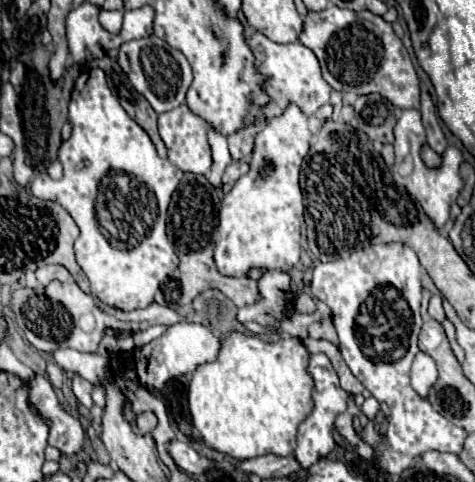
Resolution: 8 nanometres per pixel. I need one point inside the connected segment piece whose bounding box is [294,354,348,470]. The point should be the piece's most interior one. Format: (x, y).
(315, 439)

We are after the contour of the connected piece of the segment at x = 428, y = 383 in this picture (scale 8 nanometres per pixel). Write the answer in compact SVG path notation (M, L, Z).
M418 352L412 364L412 388L422 398L426 398L428 390L432 388L432 382L436 382L436 364L432 362L432 358L428 358L428 354Z

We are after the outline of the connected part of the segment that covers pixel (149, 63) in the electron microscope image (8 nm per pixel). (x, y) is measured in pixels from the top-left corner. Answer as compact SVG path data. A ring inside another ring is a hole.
M152 36L138 38L124 42L120 46L118 64L126 72L130 84L150 102L150 106L160 114L168 112L184 102L186 90L192 84L192 68L188 66L188 60L184 54L180 54L176 48L168 46L164 40Z

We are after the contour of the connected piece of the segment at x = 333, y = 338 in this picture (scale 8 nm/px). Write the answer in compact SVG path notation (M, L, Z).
M324 322L312 324L312 326L308 328L308 332L310 332L312 338L326 338L326 340L330 340L332 344L338 344L338 336L336 336L336 330L334 330L332 322L328 322L328 324L324 324Z

